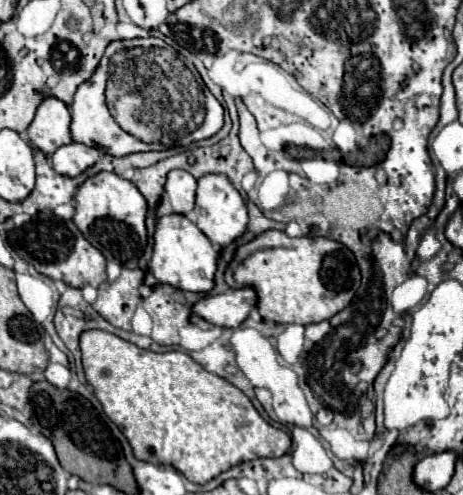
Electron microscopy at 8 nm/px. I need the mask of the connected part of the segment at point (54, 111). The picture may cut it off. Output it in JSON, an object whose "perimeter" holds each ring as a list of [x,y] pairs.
{"perimeter":[[[45,98],[37,108],[35,120],[29,126],[31,144],[45,156],[51,156],[55,148],[71,144],[71,114],[69,108],[57,98]]]}

